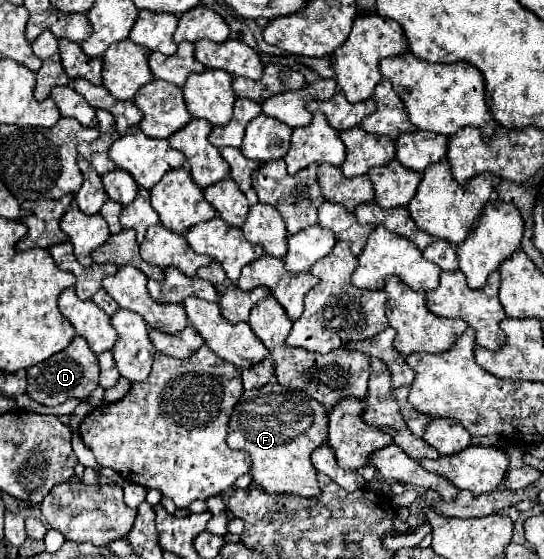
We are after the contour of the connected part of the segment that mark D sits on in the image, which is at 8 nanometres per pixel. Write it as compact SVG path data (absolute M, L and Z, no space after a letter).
M75 336L73 342L51 356L49 360L27 368L27 396L43 406L59 406L67 398L85 398L99 386L99 364L97 356L91 352L87 342L81 336Z

